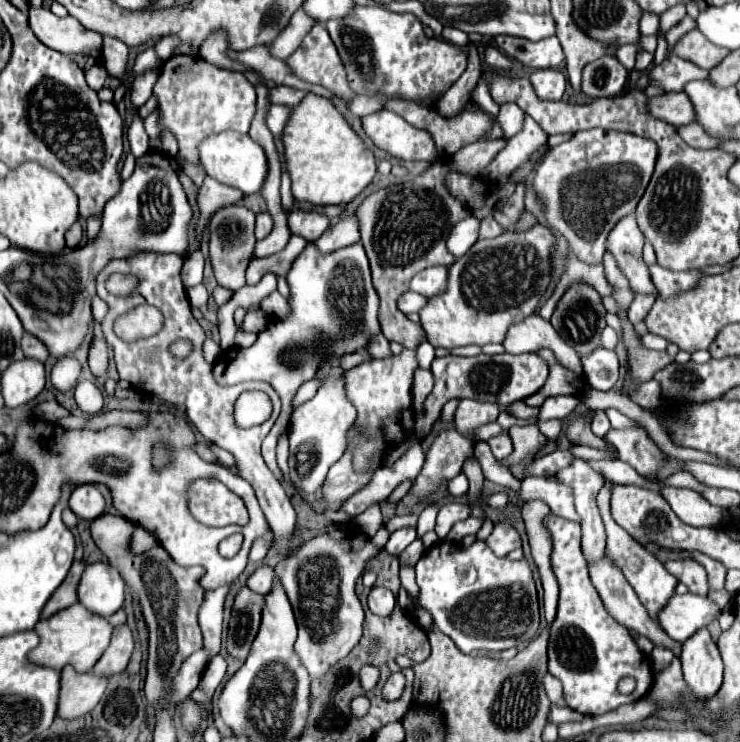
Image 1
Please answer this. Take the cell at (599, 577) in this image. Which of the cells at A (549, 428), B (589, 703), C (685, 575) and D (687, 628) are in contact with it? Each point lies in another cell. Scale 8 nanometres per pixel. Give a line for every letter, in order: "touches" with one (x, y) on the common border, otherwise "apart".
A: apart
B: touches (603, 603)
C: apart
D: touches (667, 633)

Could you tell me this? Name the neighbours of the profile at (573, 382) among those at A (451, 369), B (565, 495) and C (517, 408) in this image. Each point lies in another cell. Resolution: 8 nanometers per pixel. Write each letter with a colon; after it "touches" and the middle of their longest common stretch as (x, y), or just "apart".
A: touches (546, 378)
B: apart
C: touches (529, 405)

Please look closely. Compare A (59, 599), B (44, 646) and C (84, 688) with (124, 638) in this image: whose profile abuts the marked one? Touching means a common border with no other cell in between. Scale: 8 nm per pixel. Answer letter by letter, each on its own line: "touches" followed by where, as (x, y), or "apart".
A: apart
B: touches (104, 650)
C: touches (99, 673)

